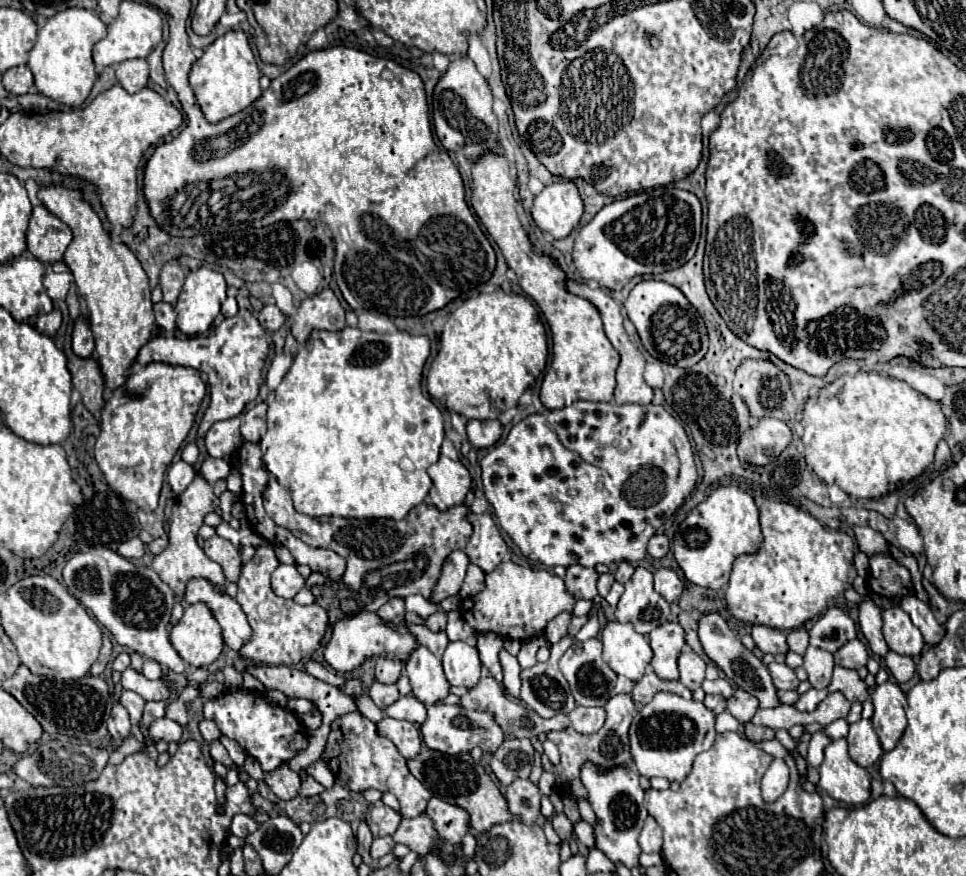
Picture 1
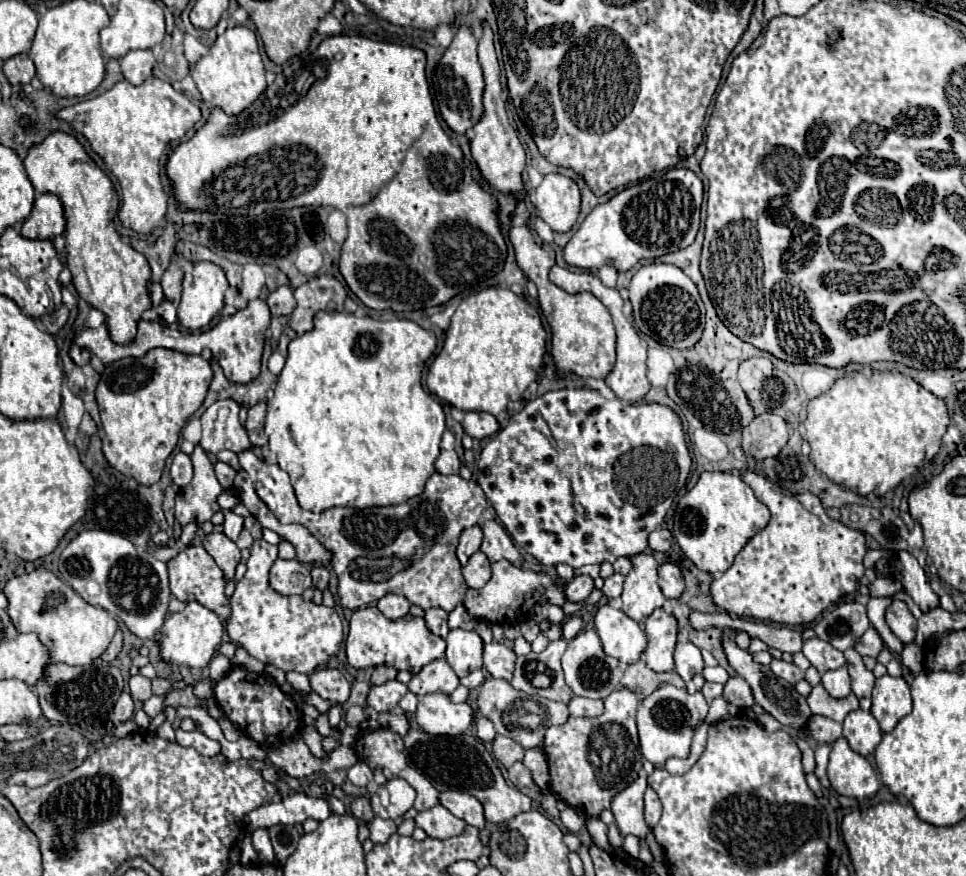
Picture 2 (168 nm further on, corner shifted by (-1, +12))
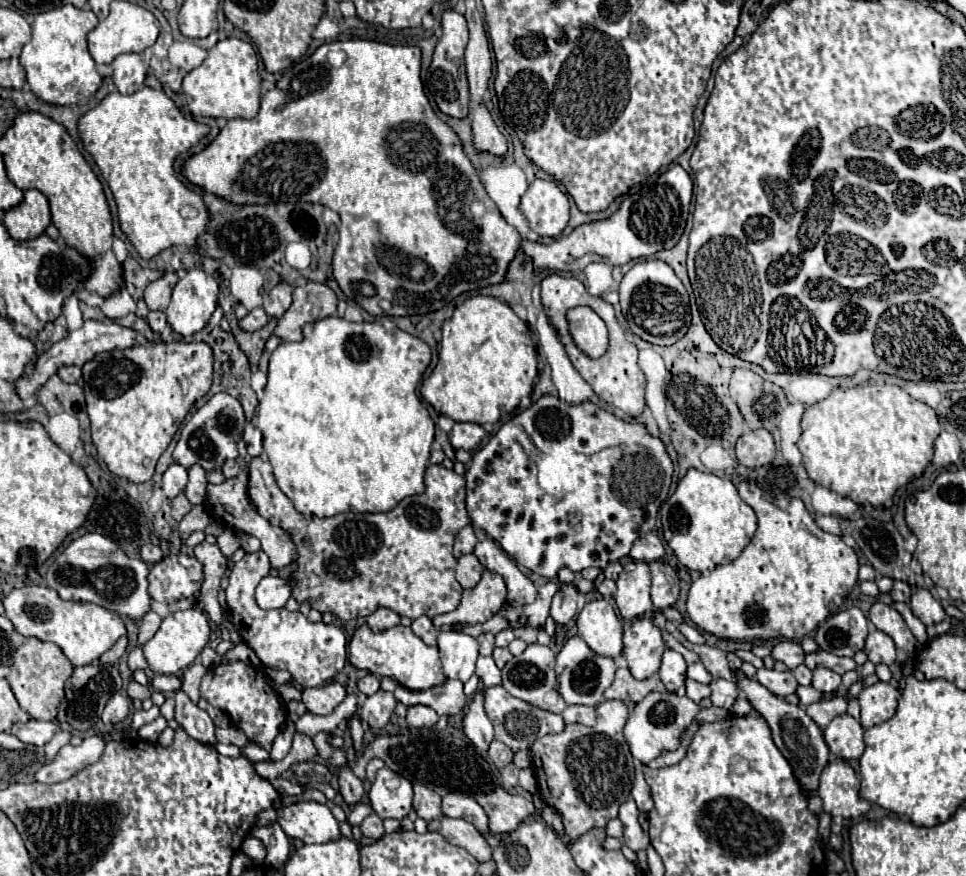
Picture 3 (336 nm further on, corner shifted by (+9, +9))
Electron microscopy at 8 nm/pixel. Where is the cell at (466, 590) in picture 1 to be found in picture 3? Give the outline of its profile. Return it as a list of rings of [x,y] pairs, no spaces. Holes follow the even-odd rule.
[[[463,555],[457,561],[455,573],[457,573],[457,581],[461,583],[461,587],[471,589],[471,587],[475,587],[479,583],[481,573],[483,573],[483,565],[479,563],[479,559],[475,555]]]

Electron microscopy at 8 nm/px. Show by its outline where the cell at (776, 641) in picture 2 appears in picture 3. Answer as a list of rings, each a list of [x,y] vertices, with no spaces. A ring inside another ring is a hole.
[[[781,639],[781,641],[777,641],[773,645],[771,657],[775,661],[783,661],[789,669],[795,669],[797,665],[803,663],[805,653],[803,653],[803,649],[801,649],[801,645],[797,641],[793,641],[793,639]]]

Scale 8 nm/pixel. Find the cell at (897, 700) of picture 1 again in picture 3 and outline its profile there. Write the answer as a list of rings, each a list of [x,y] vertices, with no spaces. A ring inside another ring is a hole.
[[[877,681],[875,685],[865,687],[859,695],[861,725],[869,729],[891,719],[897,711],[897,699],[899,691],[885,681]]]

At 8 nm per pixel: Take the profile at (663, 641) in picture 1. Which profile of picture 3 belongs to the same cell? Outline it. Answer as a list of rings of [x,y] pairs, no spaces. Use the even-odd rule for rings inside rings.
[[[637,619],[623,635],[625,659],[635,679],[647,679],[659,671],[665,643],[661,631],[653,625],[653,619]]]

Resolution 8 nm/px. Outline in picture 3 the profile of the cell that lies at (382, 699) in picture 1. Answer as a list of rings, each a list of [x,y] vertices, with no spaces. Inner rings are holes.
[[[379,689],[377,693],[373,693],[365,699],[365,703],[359,709],[359,715],[363,721],[369,723],[371,729],[381,729],[389,723],[391,715],[395,711],[395,705],[397,705],[397,699],[393,697],[393,693]]]

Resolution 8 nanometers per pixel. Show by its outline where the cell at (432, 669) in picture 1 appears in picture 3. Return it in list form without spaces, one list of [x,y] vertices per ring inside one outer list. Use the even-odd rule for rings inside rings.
[[[445,679],[441,685],[429,687],[425,691],[411,691],[397,685],[393,695],[407,707],[421,703],[435,709],[439,715],[455,715],[467,703],[467,697],[463,695],[463,683],[455,679]]]

